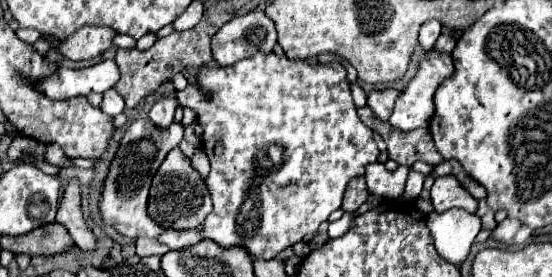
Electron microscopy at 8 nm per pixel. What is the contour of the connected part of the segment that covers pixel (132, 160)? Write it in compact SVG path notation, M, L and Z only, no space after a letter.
M142 118L134 120L128 126L126 134L120 140L120 148L110 164L110 170L102 188L102 198L98 202L98 210L104 224L112 226L116 232L120 232L122 236L130 240L138 240L140 236L156 238L164 230L148 216L150 184L162 160L166 158L166 154L180 144L182 134L184 134L184 128L180 124L158 128L156 124L150 124L150 120L142 120Z

